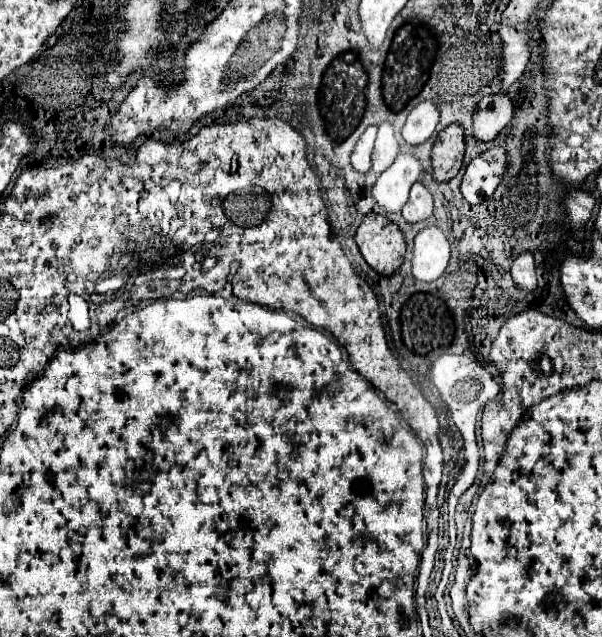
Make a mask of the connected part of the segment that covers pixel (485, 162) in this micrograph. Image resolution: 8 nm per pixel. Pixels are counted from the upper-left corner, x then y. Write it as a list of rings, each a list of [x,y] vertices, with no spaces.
[[[495,146],[479,154],[473,162],[469,162],[463,182],[461,182],[461,194],[471,204],[481,204],[493,196],[497,186],[503,180],[503,174],[507,172],[509,154],[505,146]]]

